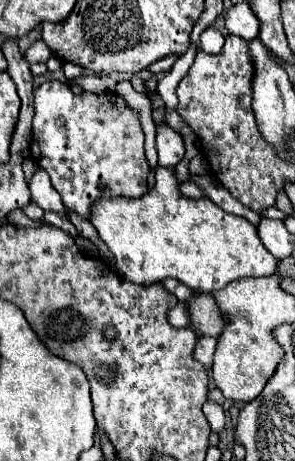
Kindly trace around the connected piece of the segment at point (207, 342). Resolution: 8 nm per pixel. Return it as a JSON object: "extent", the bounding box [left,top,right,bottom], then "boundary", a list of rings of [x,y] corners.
{"extent":[194,336,216,370],"boundary":[[[198,336],[196,348],[194,348],[194,360],[198,360],[200,364],[204,364],[210,370],[214,348],[216,348],[216,338],[212,338],[212,336]]]}

